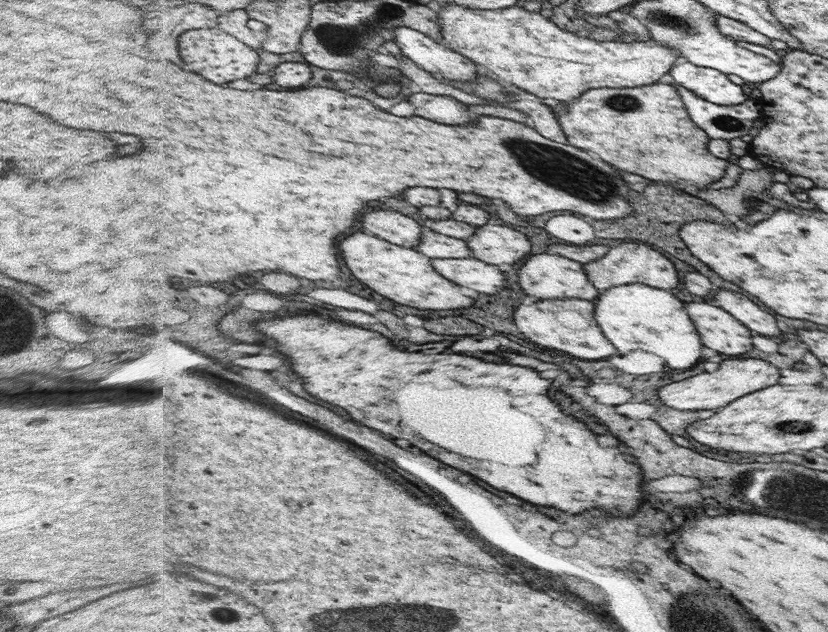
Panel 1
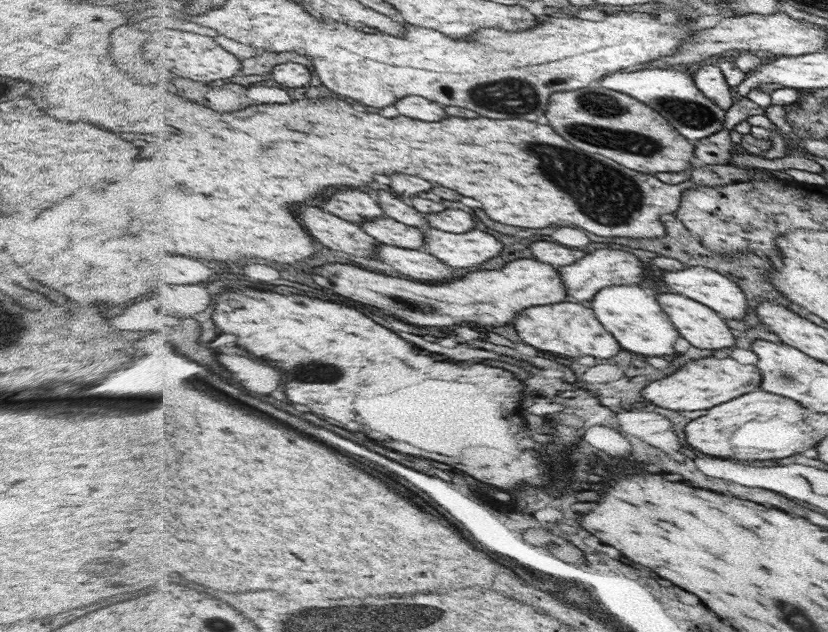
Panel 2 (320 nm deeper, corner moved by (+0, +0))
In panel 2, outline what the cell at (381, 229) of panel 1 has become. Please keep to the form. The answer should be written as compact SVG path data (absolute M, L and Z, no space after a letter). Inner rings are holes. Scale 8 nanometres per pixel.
M340 190L328 196L322 204L324 210L334 212L353 223L362 224L368 220L386 217L383 206L368 192L362 190Z

